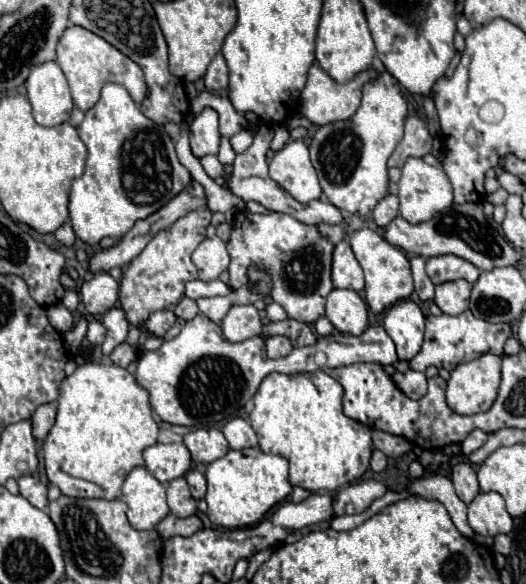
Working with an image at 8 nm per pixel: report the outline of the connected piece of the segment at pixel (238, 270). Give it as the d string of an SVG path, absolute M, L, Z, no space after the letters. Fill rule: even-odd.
M248 210L236 214L234 230L228 242L230 254L230 288L240 288L246 284L246 268L250 264L260 264L268 268L274 280L274 288L270 292L272 300L278 302L288 318L312 324L318 316L324 314L324 304L328 292L334 288L330 280L332 266L332 244L318 232L316 226L302 224L290 214L252 214Z

